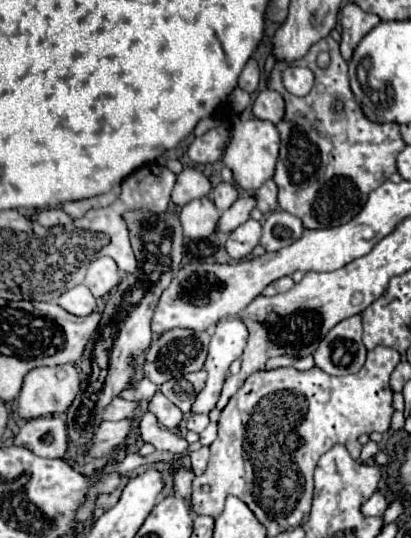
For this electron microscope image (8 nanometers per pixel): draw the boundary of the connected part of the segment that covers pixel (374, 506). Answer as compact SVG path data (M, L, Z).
M375 492L375 494L361 506L363 516L377 516L377 518L383 518L385 510L387 510L387 500L385 500L385 496L379 494L379 492Z

